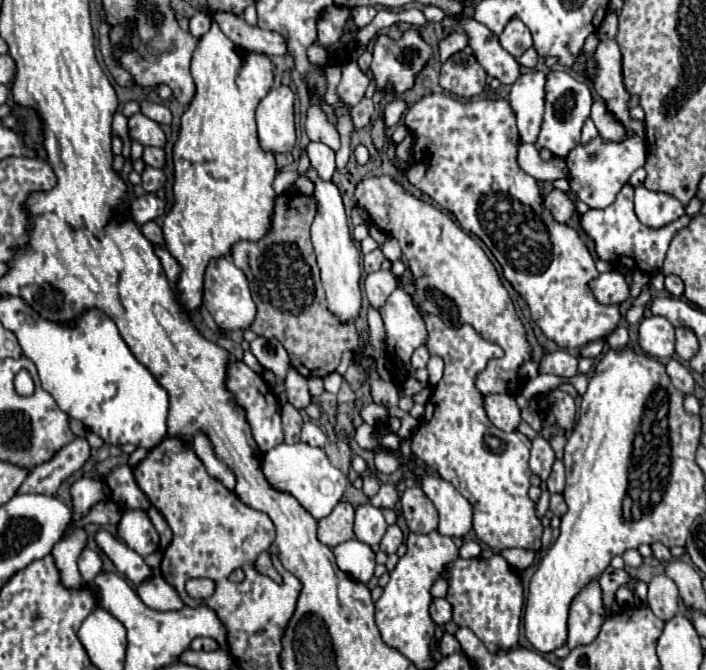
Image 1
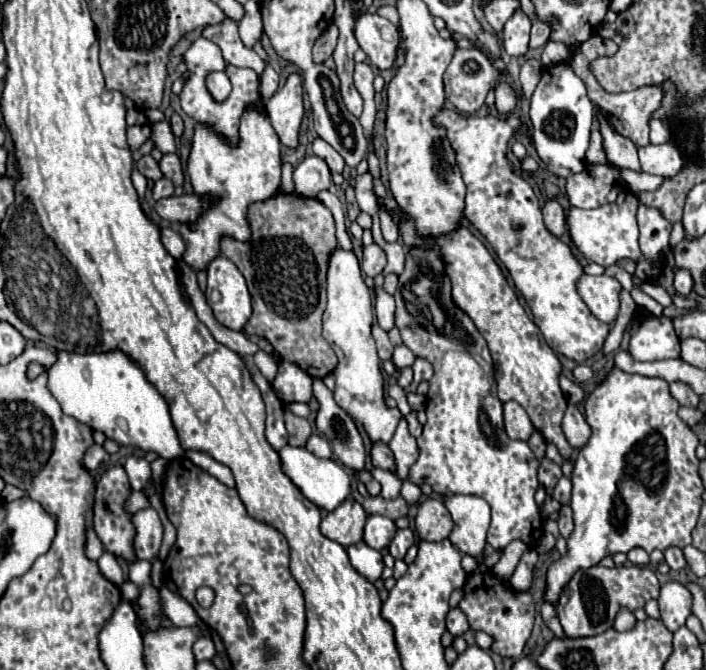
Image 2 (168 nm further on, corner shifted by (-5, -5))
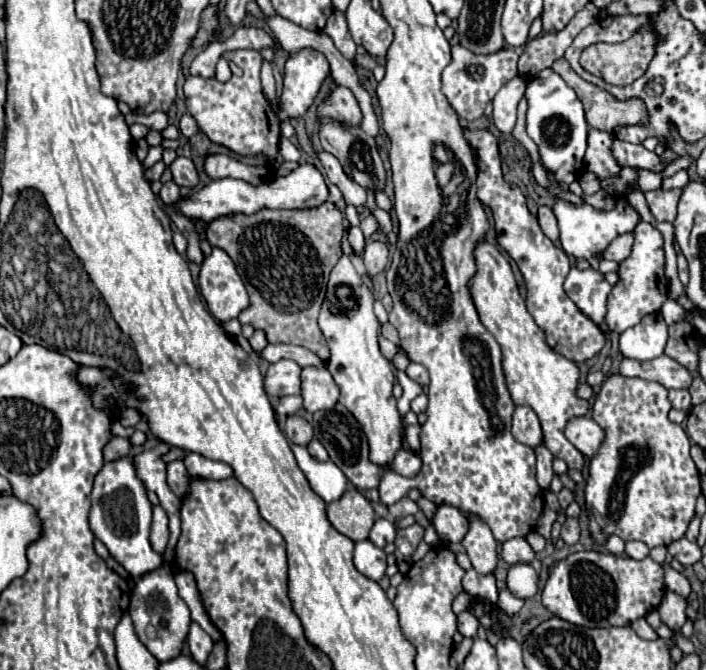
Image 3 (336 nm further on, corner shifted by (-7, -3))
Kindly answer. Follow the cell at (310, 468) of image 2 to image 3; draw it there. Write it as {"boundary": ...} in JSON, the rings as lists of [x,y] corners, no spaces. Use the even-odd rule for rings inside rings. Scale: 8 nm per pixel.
{"boundary":[[[291,446],[299,468],[303,470],[303,474],[307,476],[311,488],[329,504],[341,498],[341,494],[345,492],[347,486],[347,478],[345,474],[333,464],[333,462],[319,462],[313,460],[313,456],[309,456],[305,446]]]}

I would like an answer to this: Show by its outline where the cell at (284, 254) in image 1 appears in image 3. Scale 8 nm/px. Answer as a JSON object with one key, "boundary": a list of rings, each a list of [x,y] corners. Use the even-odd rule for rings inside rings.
{"boundary":[[[329,200],[319,208],[311,210],[261,210],[253,216],[245,214],[223,216],[213,220],[207,228],[209,244],[225,250],[231,256],[249,292],[251,304],[239,314],[239,322],[263,330],[271,344],[281,342],[297,344],[315,352],[323,360],[329,358],[329,346],[317,326],[317,316],[321,310],[321,302],[325,298],[329,272],[343,254],[341,236],[343,236],[343,214]]]}

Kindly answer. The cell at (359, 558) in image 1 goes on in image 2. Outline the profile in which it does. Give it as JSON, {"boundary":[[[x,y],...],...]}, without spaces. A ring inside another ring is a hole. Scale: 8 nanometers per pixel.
{"boundary":[[[357,542],[357,544],[347,548],[347,554],[349,554],[349,560],[351,560],[353,568],[361,576],[365,576],[369,582],[375,582],[375,580],[381,578],[381,572],[385,568],[385,564],[383,564],[381,554],[375,548],[367,546],[365,542]]]}

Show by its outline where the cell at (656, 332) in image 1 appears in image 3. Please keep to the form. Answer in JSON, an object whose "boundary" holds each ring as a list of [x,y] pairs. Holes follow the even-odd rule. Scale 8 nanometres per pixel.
{"boundary":[[[661,314],[645,316],[637,326],[627,328],[619,338],[619,350],[625,358],[653,360],[663,354],[667,344],[667,324]]]}

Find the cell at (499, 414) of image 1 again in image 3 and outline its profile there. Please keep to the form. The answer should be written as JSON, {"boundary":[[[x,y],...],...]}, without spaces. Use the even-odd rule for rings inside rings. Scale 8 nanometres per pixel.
{"boundary":[[[517,406],[513,412],[513,436],[525,446],[539,446],[543,442],[541,424],[529,406]]]}

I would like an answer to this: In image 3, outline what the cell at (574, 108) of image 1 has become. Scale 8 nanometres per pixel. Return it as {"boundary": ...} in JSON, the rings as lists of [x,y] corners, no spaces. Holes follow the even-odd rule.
{"boundary":[[[551,68],[541,70],[539,74],[535,74],[527,80],[525,98],[529,102],[529,108],[527,108],[527,134],[537,144],[539,156],[541,156],[541,162],[543,162],[545,170],[551,172],[553,178],[559,184],[561,182],[571,184],[585,170],[583,154],[585,154],[585,148],[587,148],[587,130],[589,130],[589,126],[587,126],[587,120],[585,120],[581,100],[577,98],[573,88],[569,88],[565,84],[565,80],[561,80],[561,76],[557,76]]]}

